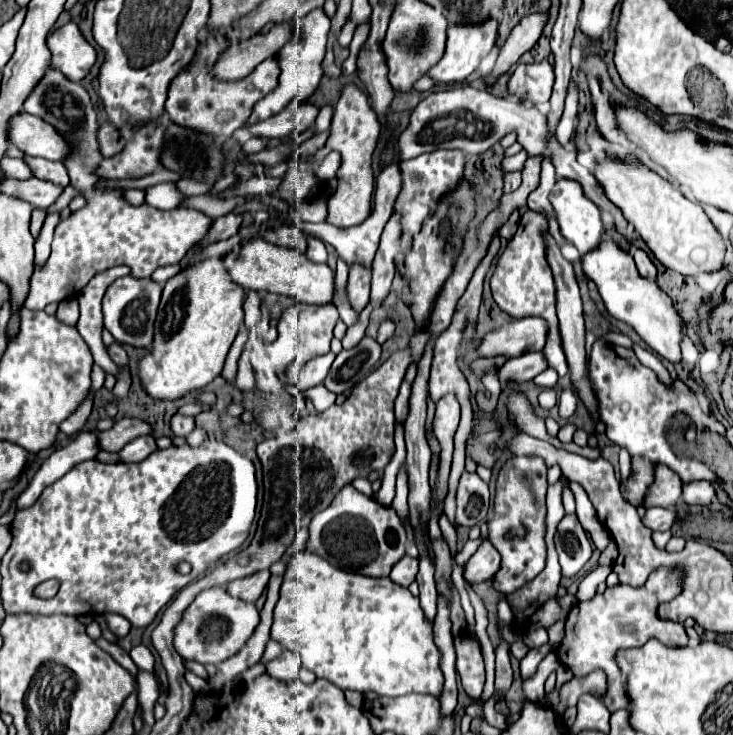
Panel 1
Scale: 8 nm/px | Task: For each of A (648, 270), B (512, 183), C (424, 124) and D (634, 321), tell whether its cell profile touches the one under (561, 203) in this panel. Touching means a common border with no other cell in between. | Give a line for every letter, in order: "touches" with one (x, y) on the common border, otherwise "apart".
A: apart
B: apart
C: touches (582, 187)
D: touches (592, 249)

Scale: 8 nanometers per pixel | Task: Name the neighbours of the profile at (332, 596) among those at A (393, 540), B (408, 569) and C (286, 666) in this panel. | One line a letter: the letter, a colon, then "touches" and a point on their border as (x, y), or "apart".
A: touches (343, 569)
B: touches (396, 582)
C: touches (294, 652)

